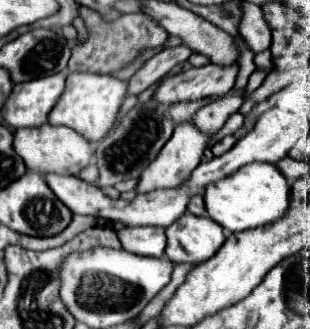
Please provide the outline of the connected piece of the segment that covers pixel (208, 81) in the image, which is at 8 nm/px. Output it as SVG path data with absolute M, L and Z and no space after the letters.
M206 64L202 68L190 68L172 78L164 78L154 94L160 102L184 102L200 100L206 96L222 96L234 88L238 76L238 66Z

